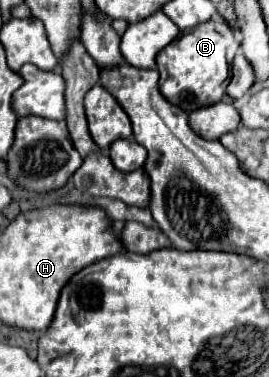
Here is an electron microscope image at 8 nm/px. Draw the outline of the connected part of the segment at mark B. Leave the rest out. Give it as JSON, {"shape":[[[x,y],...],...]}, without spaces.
{"shape":[[[209,20],[209,22],[203,22],[203,24],[187,30],[187,32],[181,32],[179,38],[175,38],[175,42],[165,46],[157,56],[157,68],[161,74],[161,78],[159,78],[161,94],[171,104],[183,108],[185,112],[193,112],[197,108],[217,104],[219,100],[225,98],[225,80],[229,78],[229,58],[235,48],[239,48],[239,42],[237,42],[233,30],[225,22]]]}

